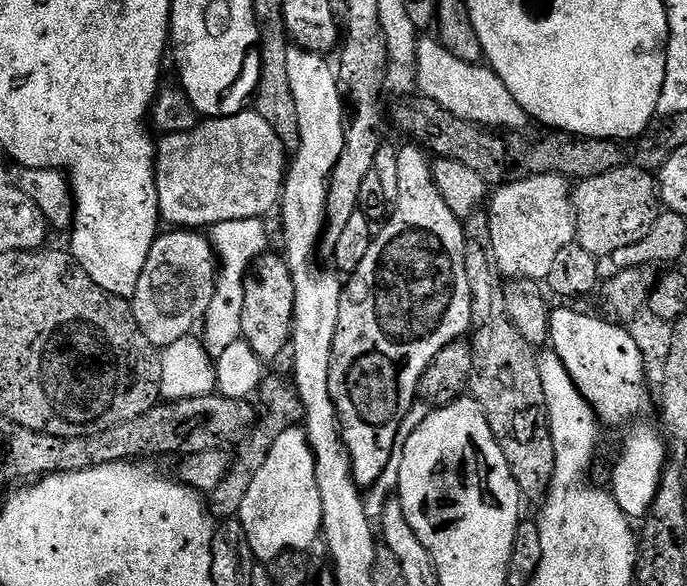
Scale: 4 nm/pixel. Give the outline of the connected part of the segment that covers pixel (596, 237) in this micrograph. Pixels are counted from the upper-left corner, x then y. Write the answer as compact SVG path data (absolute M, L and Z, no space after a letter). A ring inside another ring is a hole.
M623 166L581 179L572 188L572 211L576 218L575 243L597 258L610 258L614 250L623 250L650 234L650 226L662 211L657 177L639 166Z

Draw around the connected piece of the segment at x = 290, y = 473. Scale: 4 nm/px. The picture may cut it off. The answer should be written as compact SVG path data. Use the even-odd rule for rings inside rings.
M303 427L288 428L286 434L278 434L278 442L270 446L270 454L266 454L266 462L262 462L262 470L254 474L254 482L250 482L250 490L246 490L246 499L242 501L238 517L245 528L249 539L250 550L255 559L271 562L283 552L308 550L315 540L322 536L322 494L318 494L318 478L316 477L316 459Z

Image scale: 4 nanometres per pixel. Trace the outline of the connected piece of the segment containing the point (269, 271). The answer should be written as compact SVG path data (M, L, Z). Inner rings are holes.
M267 251L252 263L246 278L246 303L242 305L242 339L261 362L276 360L283 352L285 355L292 339L296 287L290 266L283 255L276 253L275 256L274 252Z

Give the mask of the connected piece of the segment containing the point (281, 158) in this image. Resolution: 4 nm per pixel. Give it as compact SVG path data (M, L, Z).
M243 110L236 115L209 117L197 123L191 132L170 132L156 146L156 185L158 186L158 206L160 218L165 225L175 226L180 230L208 230L218 222L242 221L244 218L263 219L267 213L275 211L283 195L284 177L287 175L288 151L284 140L278 138L277 132L255 110Z

